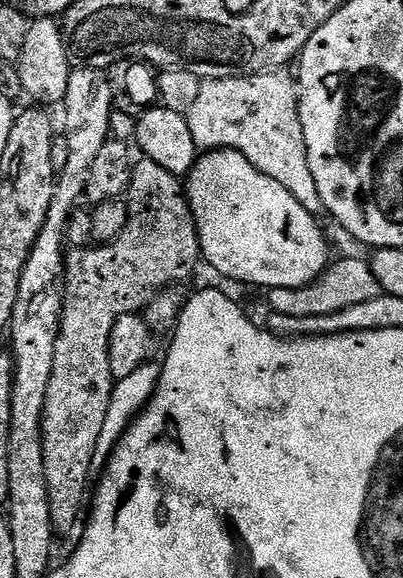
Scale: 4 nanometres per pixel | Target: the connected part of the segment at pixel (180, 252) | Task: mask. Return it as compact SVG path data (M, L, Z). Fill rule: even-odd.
M135 160L128 190L128 204L128 223L116 240L97 247L70 249L64 257L62 318L52 355L52 377L48 379L48 395L44 399L42 416L44 479L48 479L48 507L52 511L55 534L59 538L66 537L74 528L79 528L88 505L88 494L92 489L90 468L98 457L100 431L104 431L104 419L108 415L108 403L112 403L116 380L112 375L112 363L108 363L108 347L112 327L116 327L116 319L129 313L141 314L157 293L167 287L181 286L181 281L188 280L193 275L194 268L200 265L202 248L198 242L194 216L186 202L183 182L172 171L165 170L154 161Z

